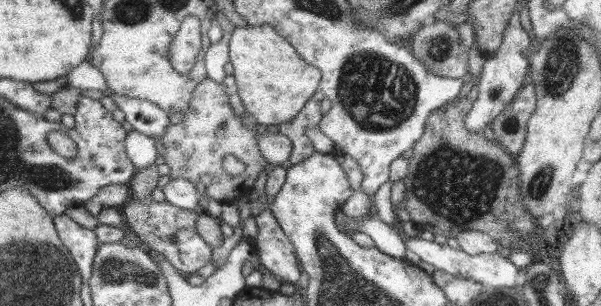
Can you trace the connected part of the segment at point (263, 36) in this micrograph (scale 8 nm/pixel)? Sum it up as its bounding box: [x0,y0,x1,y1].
[229,23,321,127]

